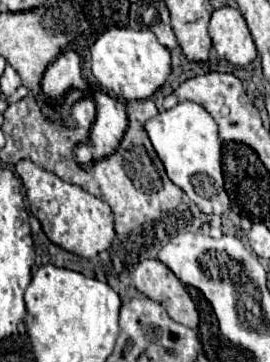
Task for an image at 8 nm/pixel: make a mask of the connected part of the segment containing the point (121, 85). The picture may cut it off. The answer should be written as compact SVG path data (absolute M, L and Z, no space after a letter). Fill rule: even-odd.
M111 27L91 47L91 71L103 89L113 91L125 101L141 101L151 97L167 81L171 73L171 55L149 29L135 31Z

